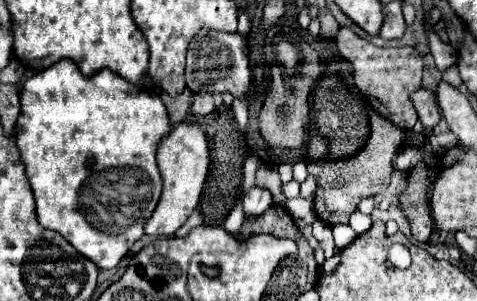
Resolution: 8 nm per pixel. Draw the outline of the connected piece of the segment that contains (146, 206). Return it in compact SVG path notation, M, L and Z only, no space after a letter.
M60 59L58 63L54 63L52 67L36 73L34 77L30 77L24 83L24 91L20 95L20 103L22 103L22 111L20 117L16 121L16 131L18 131L18 145L28 169L28 179L34 191L34 199L36 199L36 213L38 213L38 221L42 227L58 231L62 237L66 237L84 257L88 257L90 261L94 261L100 269L112 269L120 263L120 259L128 253L130 245L134 241L138 241L144 235L144 223L146 219L152 215L158 199L160 199L160 191L162 191L162 179L158 173L158 165L156 165L156 149L158 143L170 133L170 119L168 119L168 111L158 95L158 91L154 91L154 95L150 95L150 91L144 85L134 85L128 83L124 77L114 75L110 69L102 69L98 71L94 77L84 77L80 73L80 69L70 61L70 59Z

